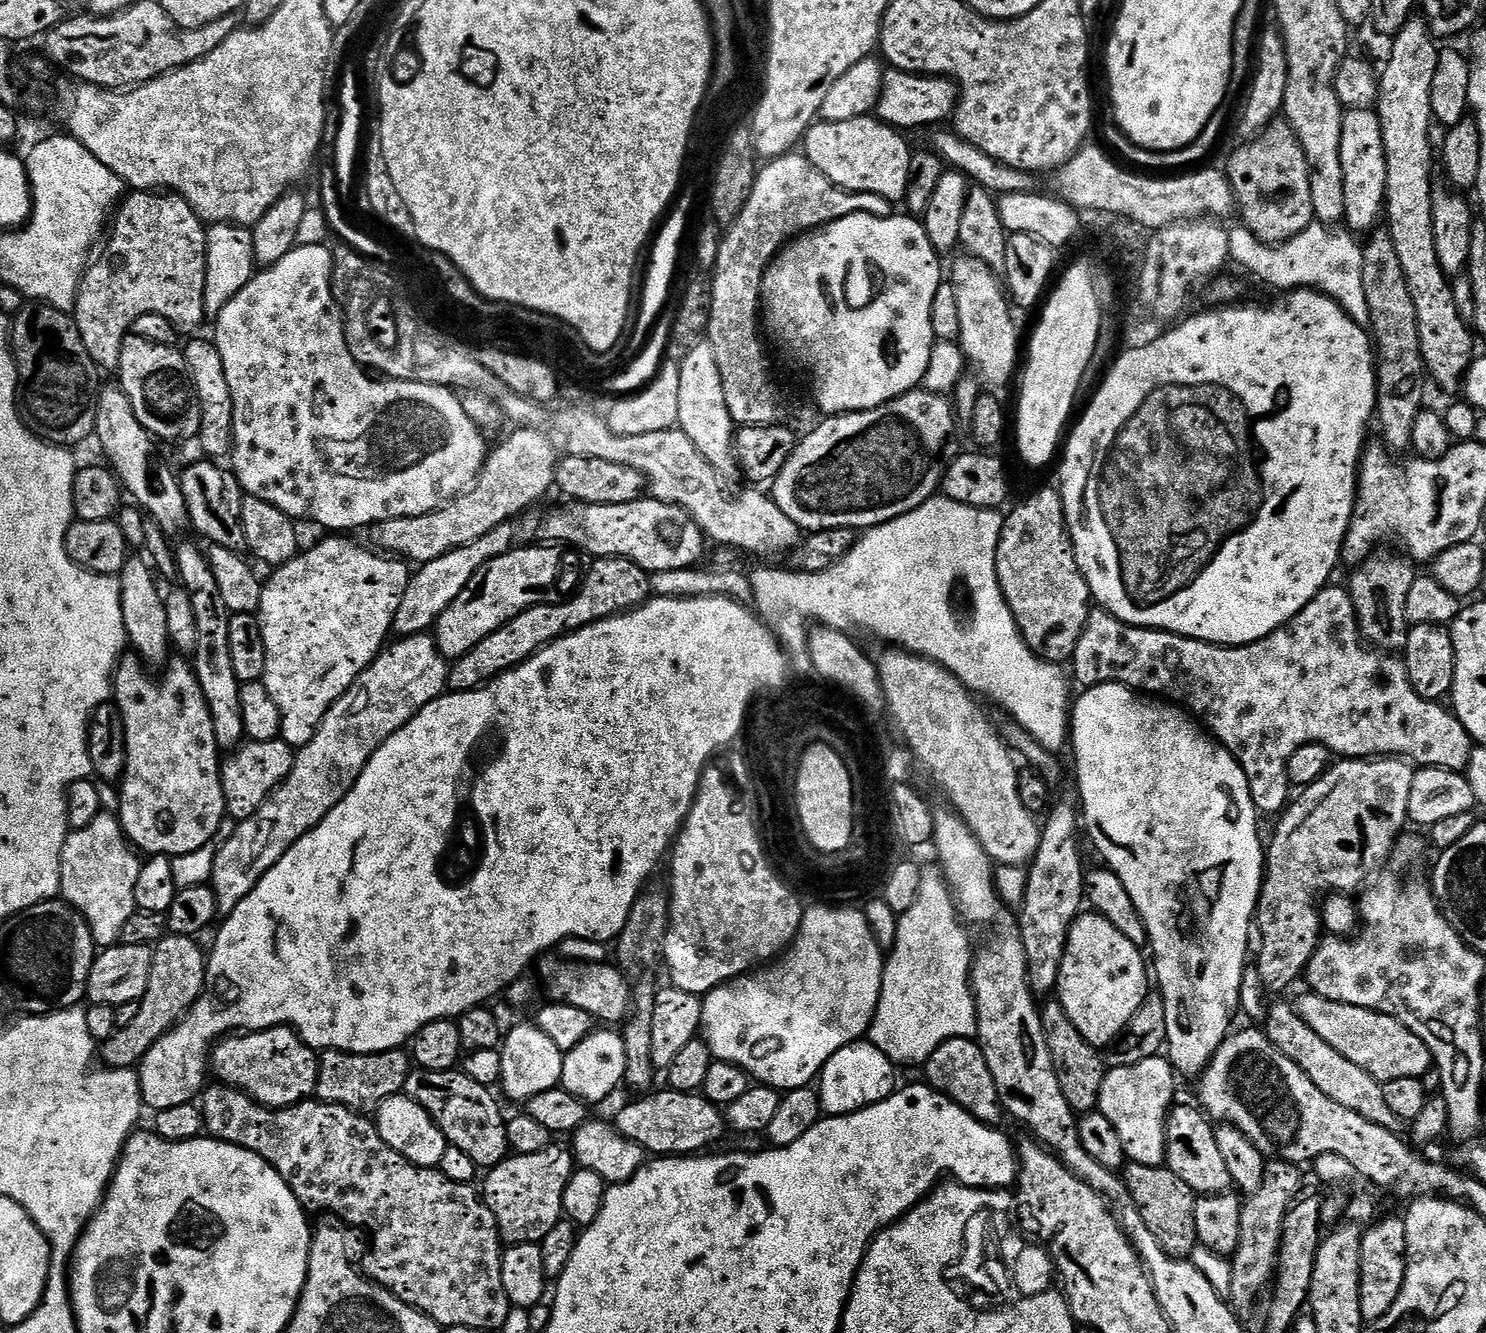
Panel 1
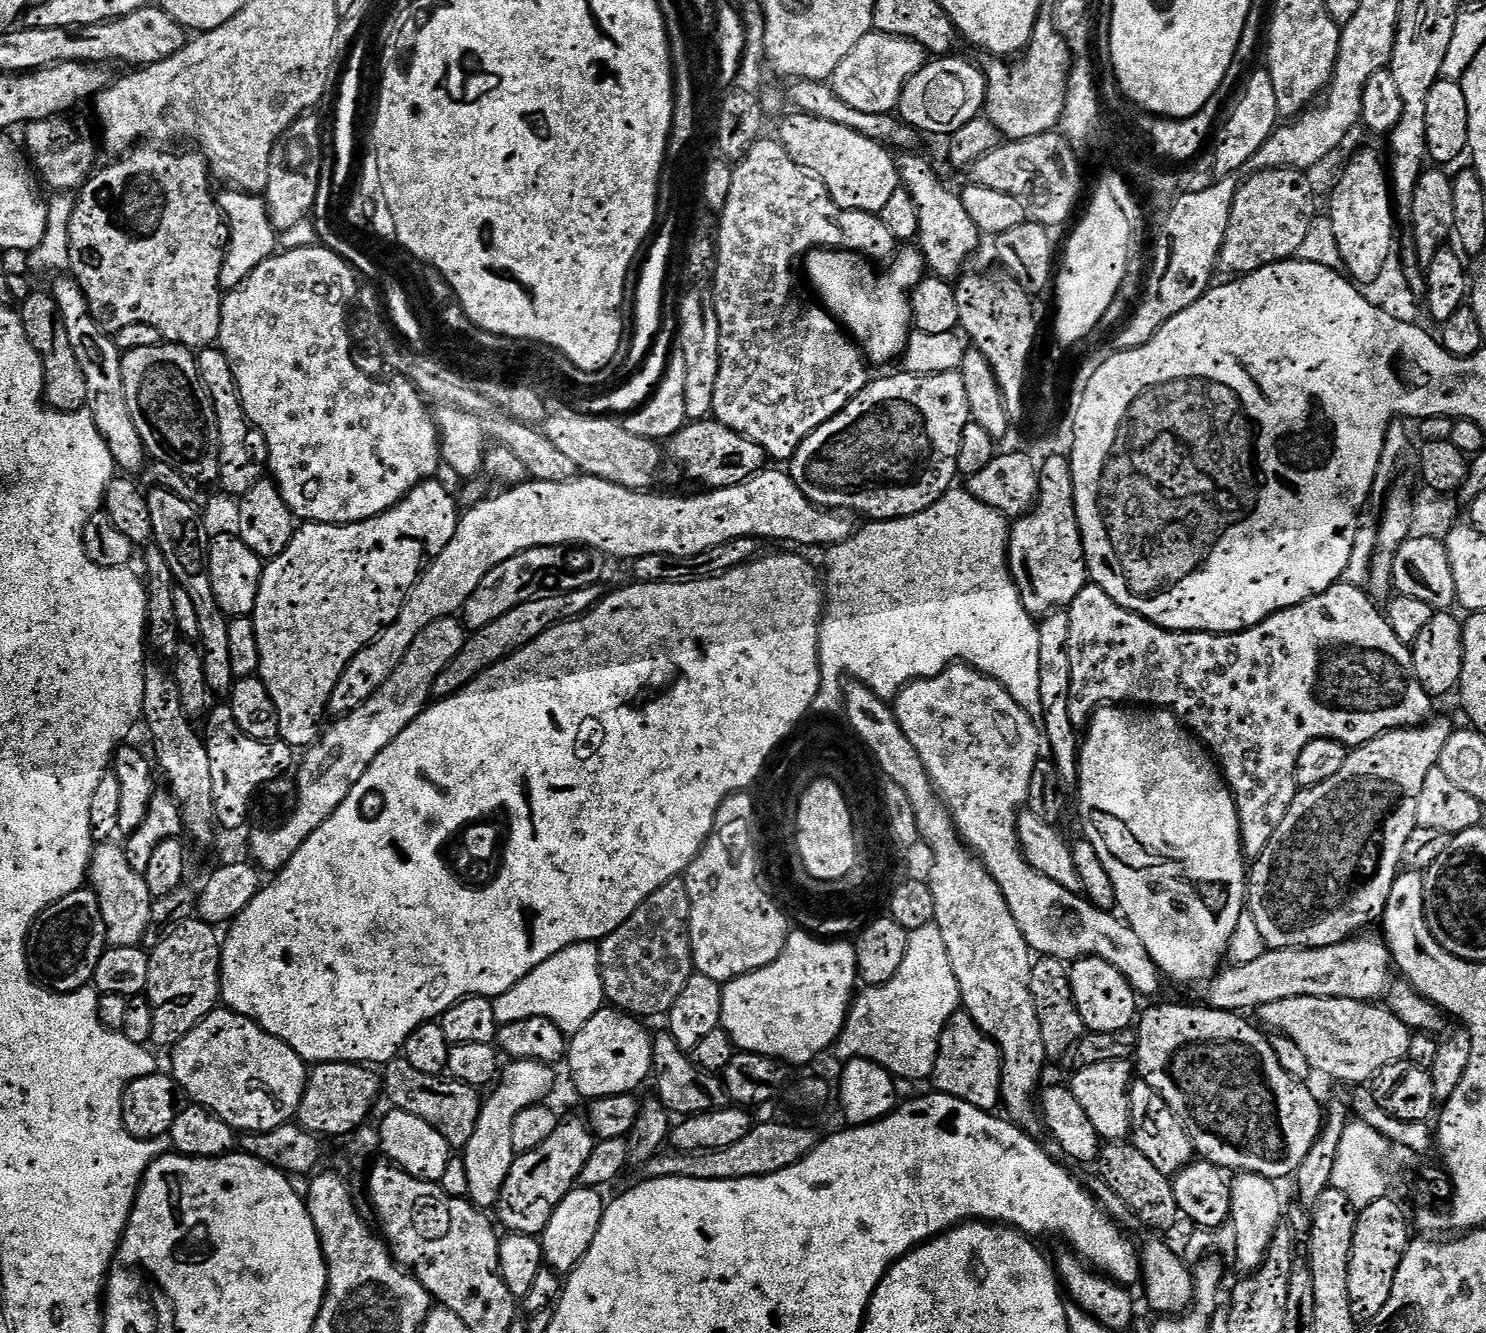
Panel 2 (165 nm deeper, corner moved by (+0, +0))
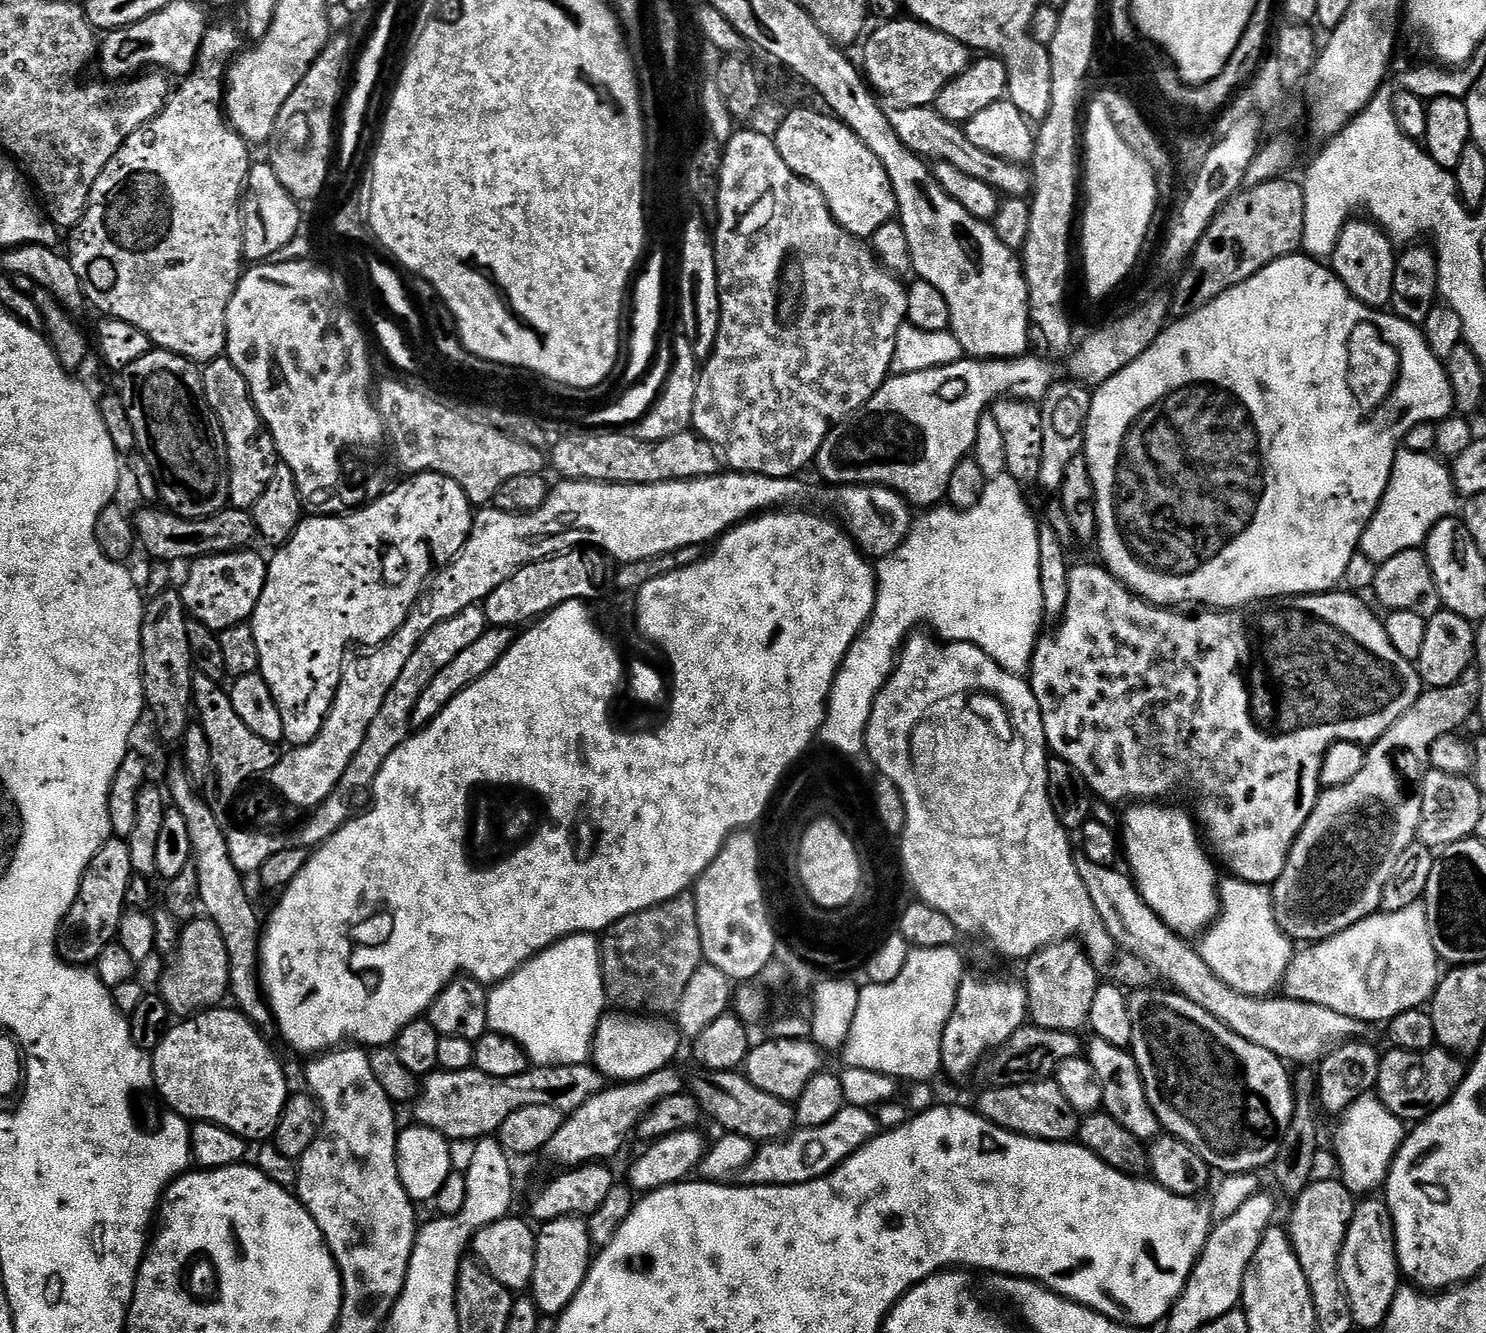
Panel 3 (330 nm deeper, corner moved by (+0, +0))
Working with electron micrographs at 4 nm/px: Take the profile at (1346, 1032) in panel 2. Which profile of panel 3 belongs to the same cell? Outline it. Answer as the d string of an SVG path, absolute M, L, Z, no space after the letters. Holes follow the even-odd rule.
M1083 854L1076 856L1076 866L1078 878L1082 878L1086 884L1086 894L1090 894L1090 902L1094 902L1094 910L1098 910L1098 918L1102 918L1110 938L1114 938L1114 942L1127 955L1143 960L1159 979L1161 976L1168 983L1165 985L1169 989L1202 1006L1202 1010L1214 1014L1218 1022L1225 1024L1234 1034L1246 1038L1246 1042L1254 1042L1254 1046L1262 1046L1293 1065L1312 1066L1324 1059L1326 1050L1365 1035L1363 1020L1346 1018L1346 1014L1326 1010L1317 1004L1287 998L1276 1000L1243 996L1241 992L1226 986L1206 966L1199 951L1193 945L1191 948L1188 945L1191 943L1185 937L1166 926L1162 918L1158 918L1158 914L1146 906L1127 871L1119 872L1116 866L1098 866Z

